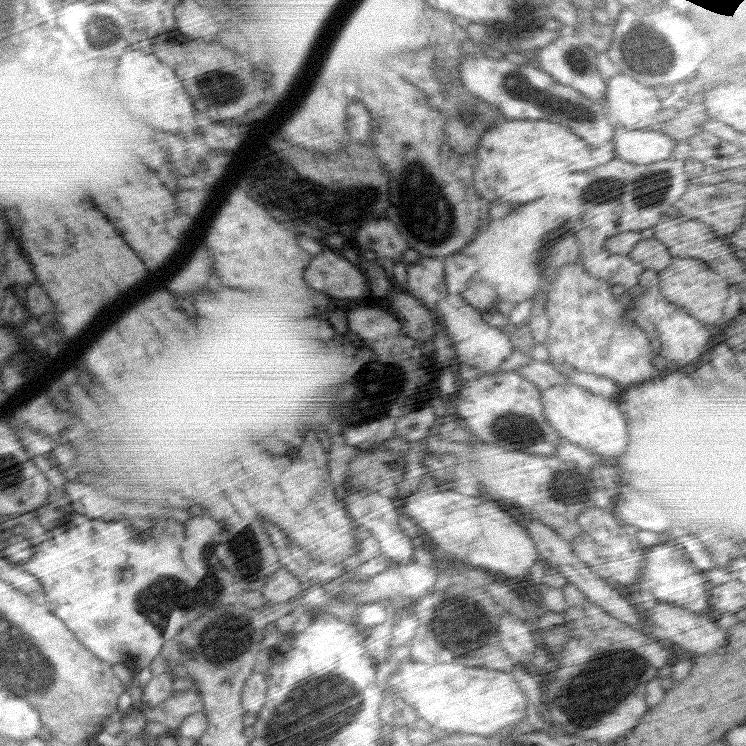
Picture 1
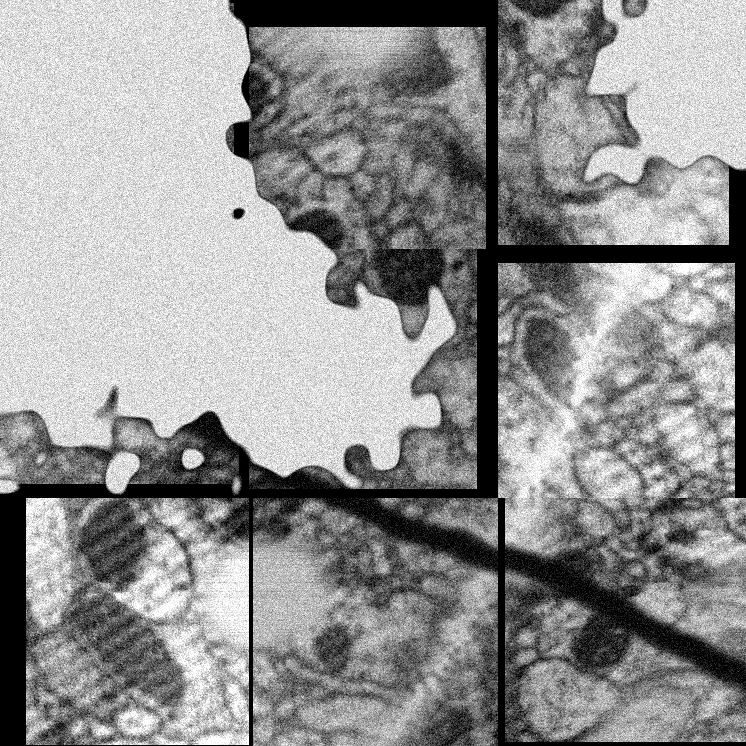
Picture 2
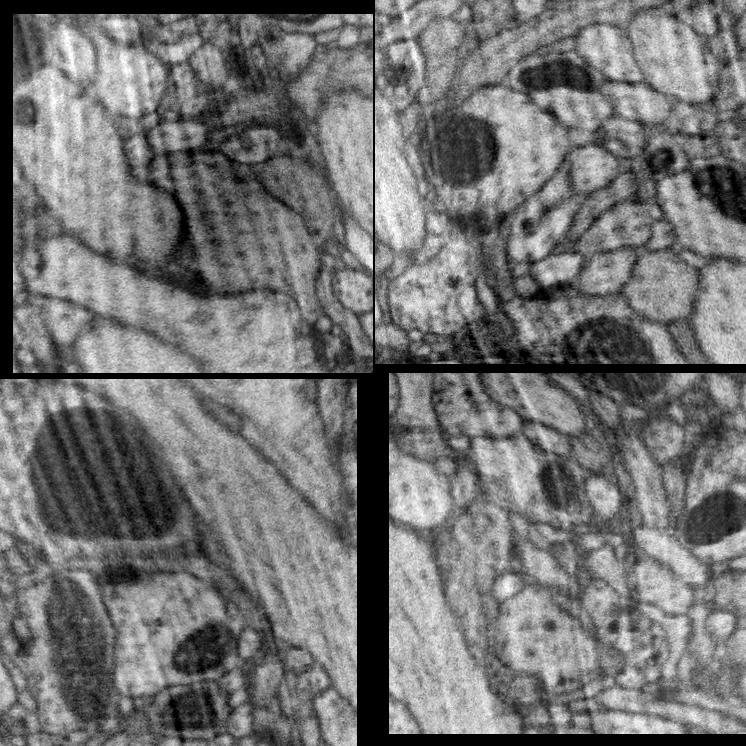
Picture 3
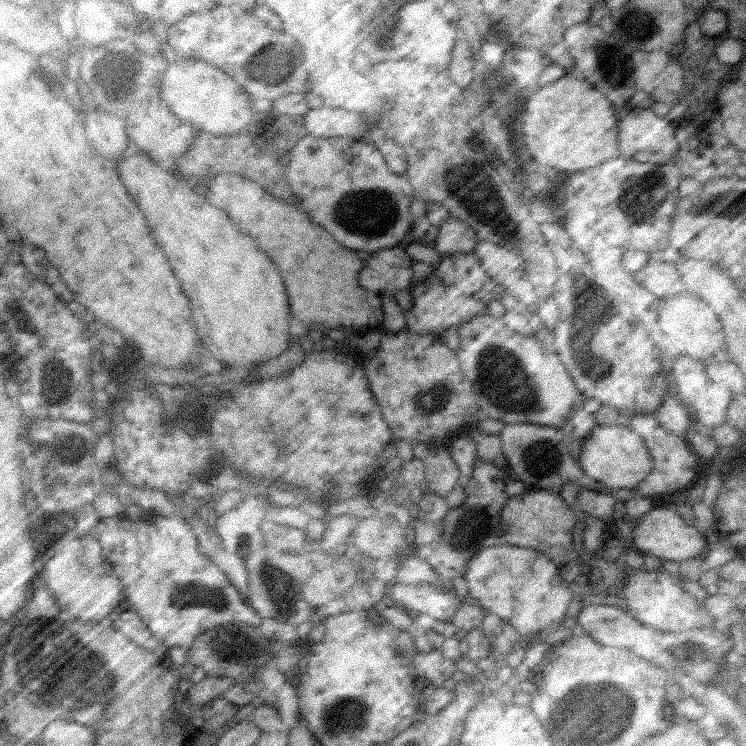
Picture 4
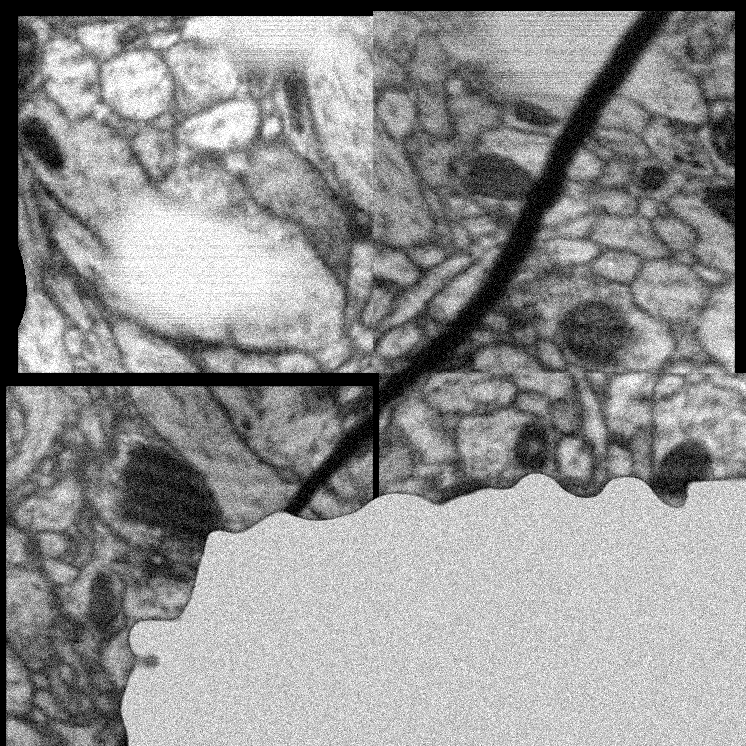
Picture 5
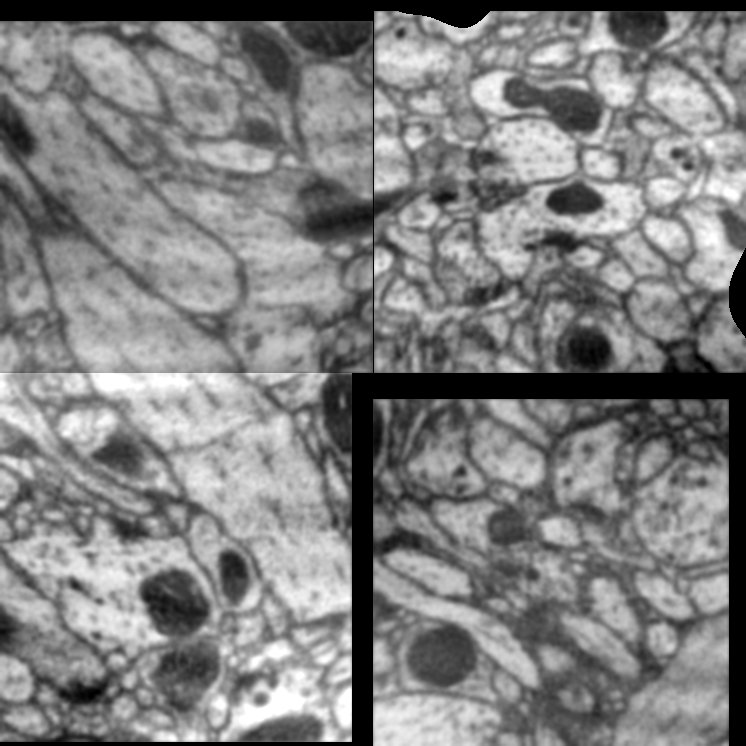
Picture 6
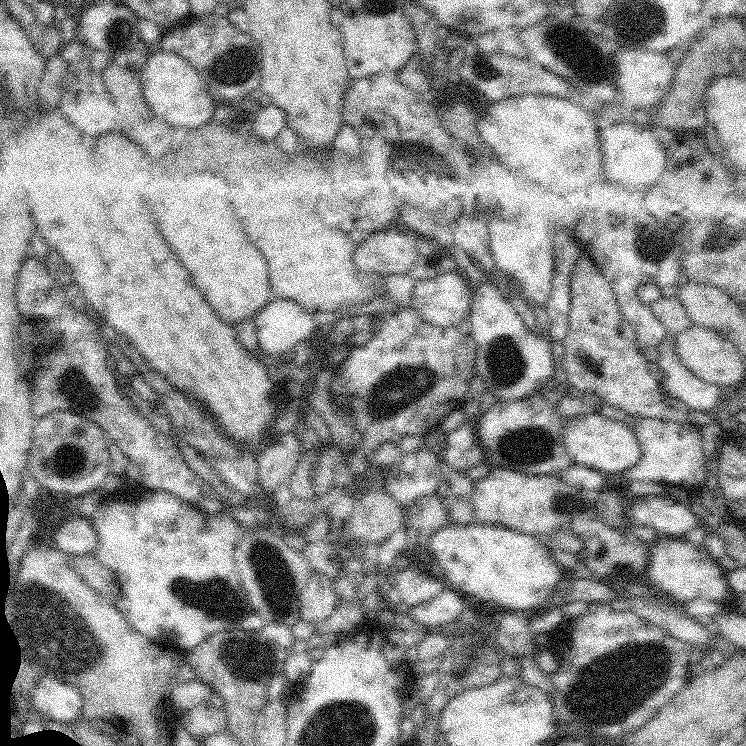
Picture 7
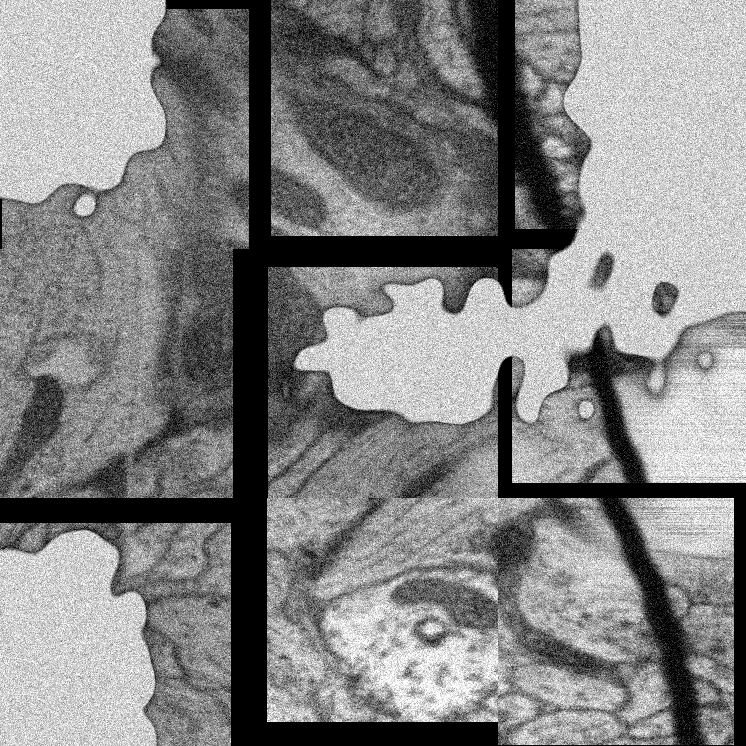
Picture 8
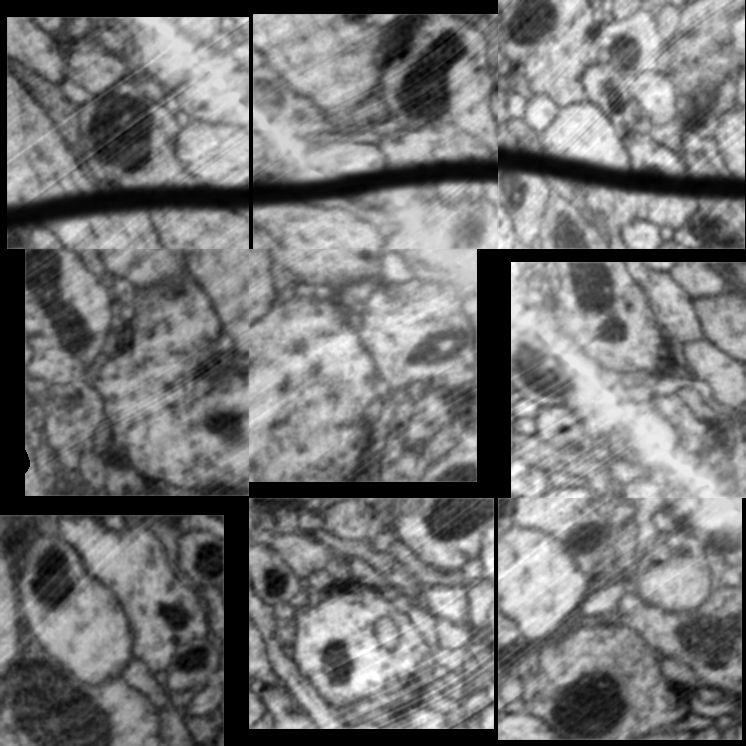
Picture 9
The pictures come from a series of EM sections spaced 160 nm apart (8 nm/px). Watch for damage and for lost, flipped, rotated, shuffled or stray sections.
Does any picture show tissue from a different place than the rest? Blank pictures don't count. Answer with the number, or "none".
8

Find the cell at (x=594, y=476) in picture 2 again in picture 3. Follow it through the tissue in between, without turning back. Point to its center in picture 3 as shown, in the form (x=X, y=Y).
(x=521, y=387)

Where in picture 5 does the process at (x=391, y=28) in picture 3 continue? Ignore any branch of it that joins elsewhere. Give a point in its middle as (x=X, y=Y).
(x=465, y=49)

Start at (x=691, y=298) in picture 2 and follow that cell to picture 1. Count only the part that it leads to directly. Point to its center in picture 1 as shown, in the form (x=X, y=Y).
(x=654, y=255)

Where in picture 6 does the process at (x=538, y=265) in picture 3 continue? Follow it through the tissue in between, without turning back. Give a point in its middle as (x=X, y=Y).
(x=584, y=257)

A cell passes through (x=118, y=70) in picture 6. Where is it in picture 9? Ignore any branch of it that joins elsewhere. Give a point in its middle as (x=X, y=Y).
(x=226, y=159)

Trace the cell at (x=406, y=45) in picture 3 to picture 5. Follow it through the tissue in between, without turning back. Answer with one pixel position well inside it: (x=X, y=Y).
(x=394, y=113)

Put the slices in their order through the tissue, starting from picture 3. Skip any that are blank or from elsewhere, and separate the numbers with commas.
3, 5, 6, 1, 7, 4, 9, 2

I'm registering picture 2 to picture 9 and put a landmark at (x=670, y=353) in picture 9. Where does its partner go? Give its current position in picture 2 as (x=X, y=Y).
(x=632, y=399)

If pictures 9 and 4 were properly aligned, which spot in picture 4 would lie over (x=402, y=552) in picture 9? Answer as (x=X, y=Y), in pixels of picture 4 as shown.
(x=413, y=571)

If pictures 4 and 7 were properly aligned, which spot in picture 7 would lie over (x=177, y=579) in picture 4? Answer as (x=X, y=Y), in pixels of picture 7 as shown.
(x=179, y=563)

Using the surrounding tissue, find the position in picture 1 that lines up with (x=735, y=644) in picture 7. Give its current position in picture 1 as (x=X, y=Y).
(x=713, y=659)

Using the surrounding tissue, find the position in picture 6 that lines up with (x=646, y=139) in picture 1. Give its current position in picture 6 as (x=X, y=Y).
(x=617, y=148)

